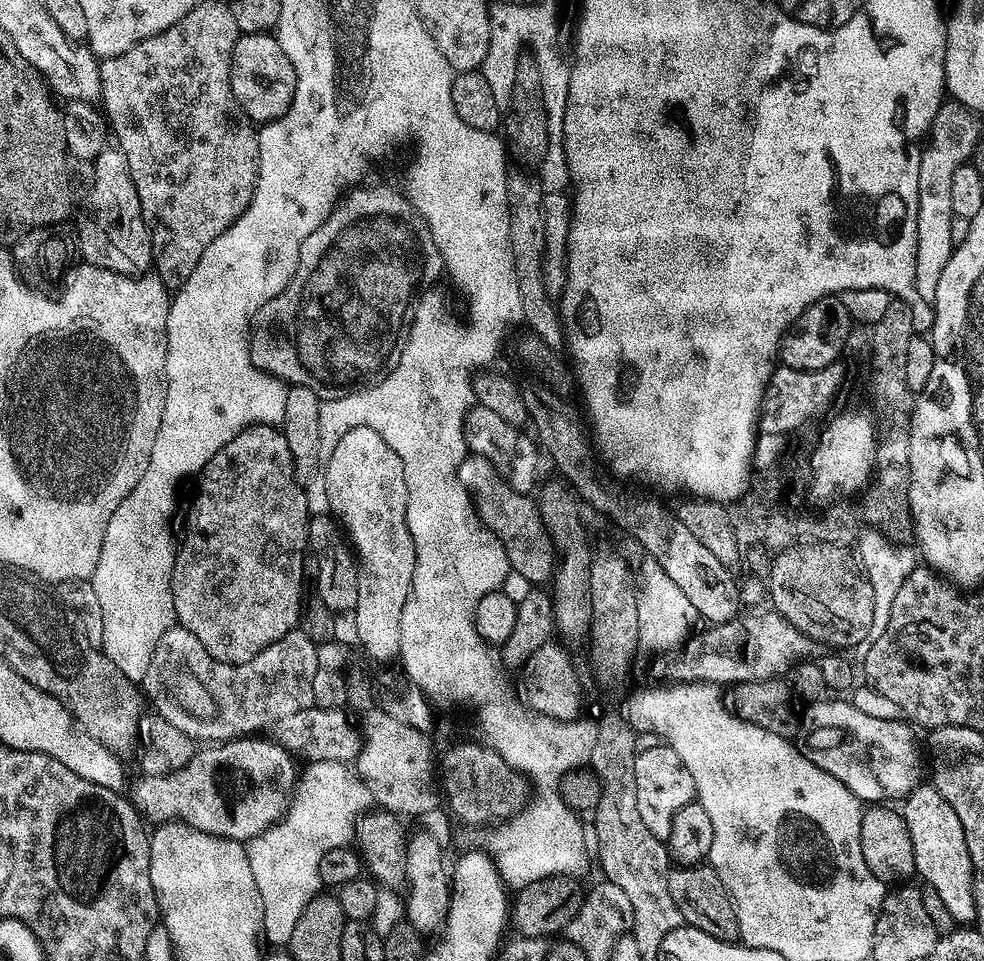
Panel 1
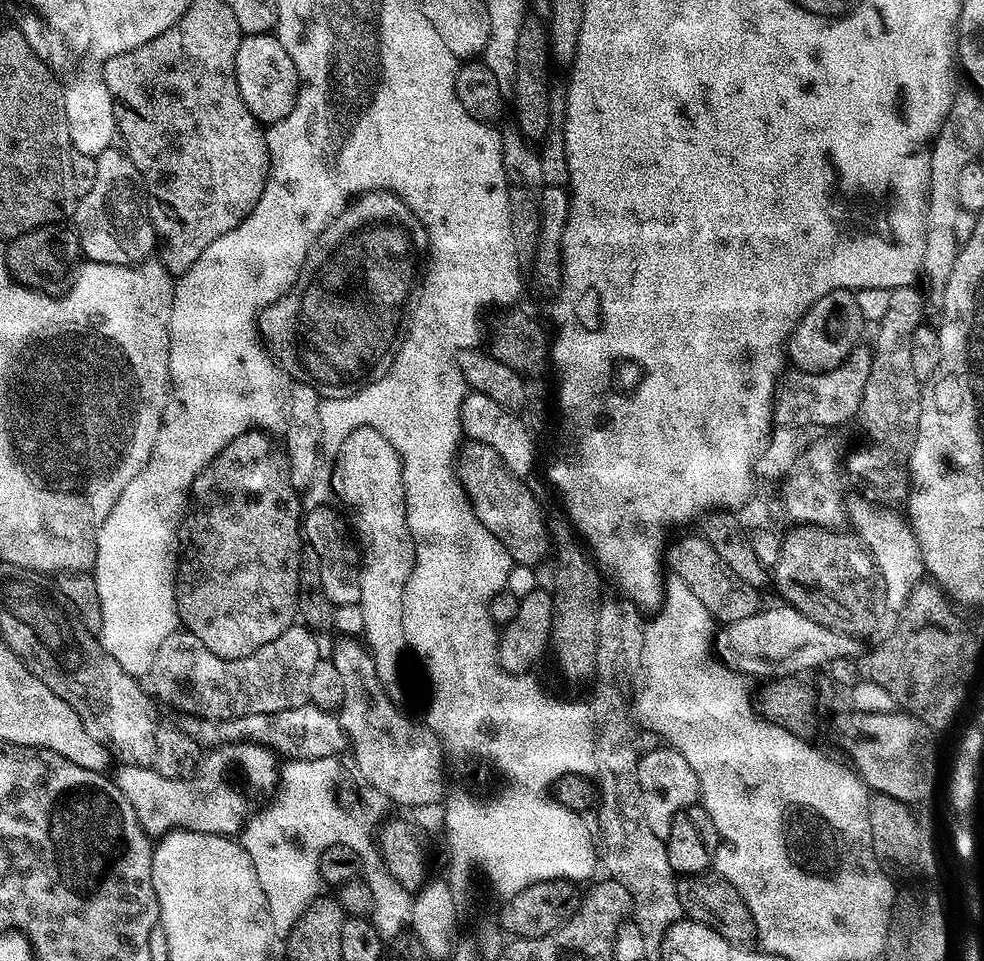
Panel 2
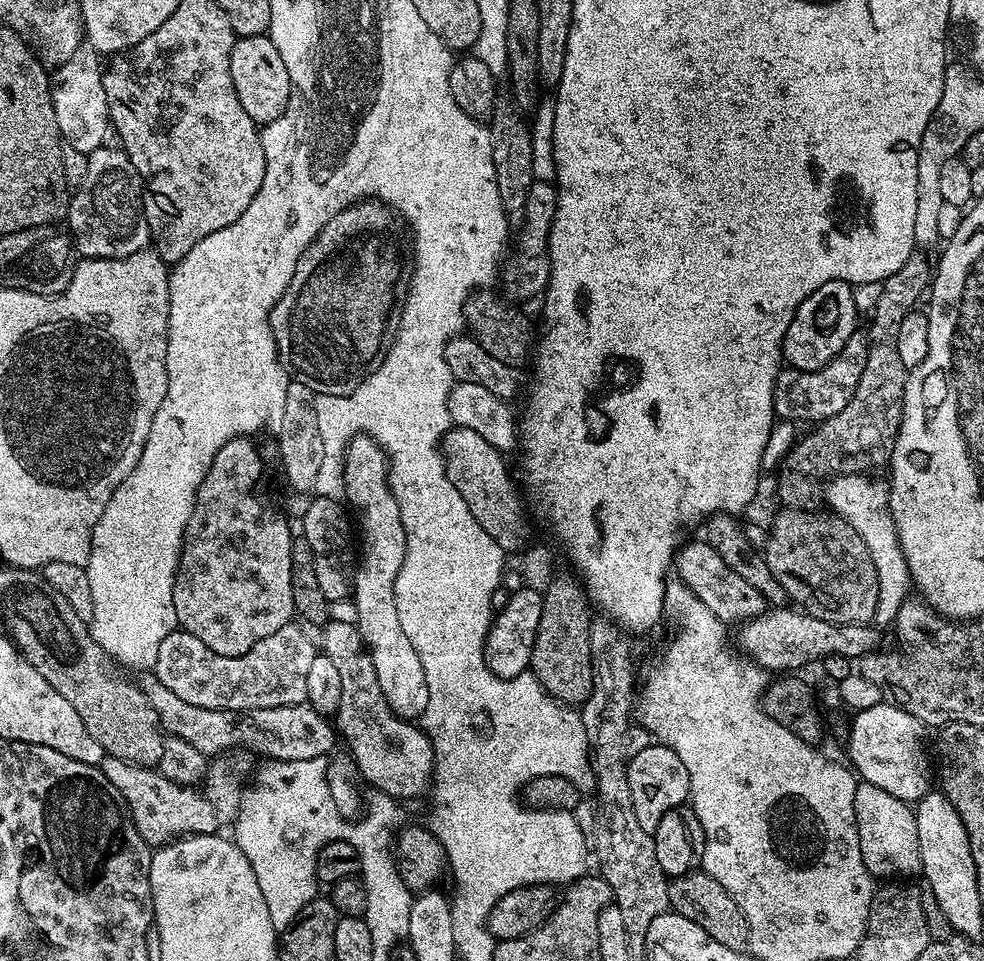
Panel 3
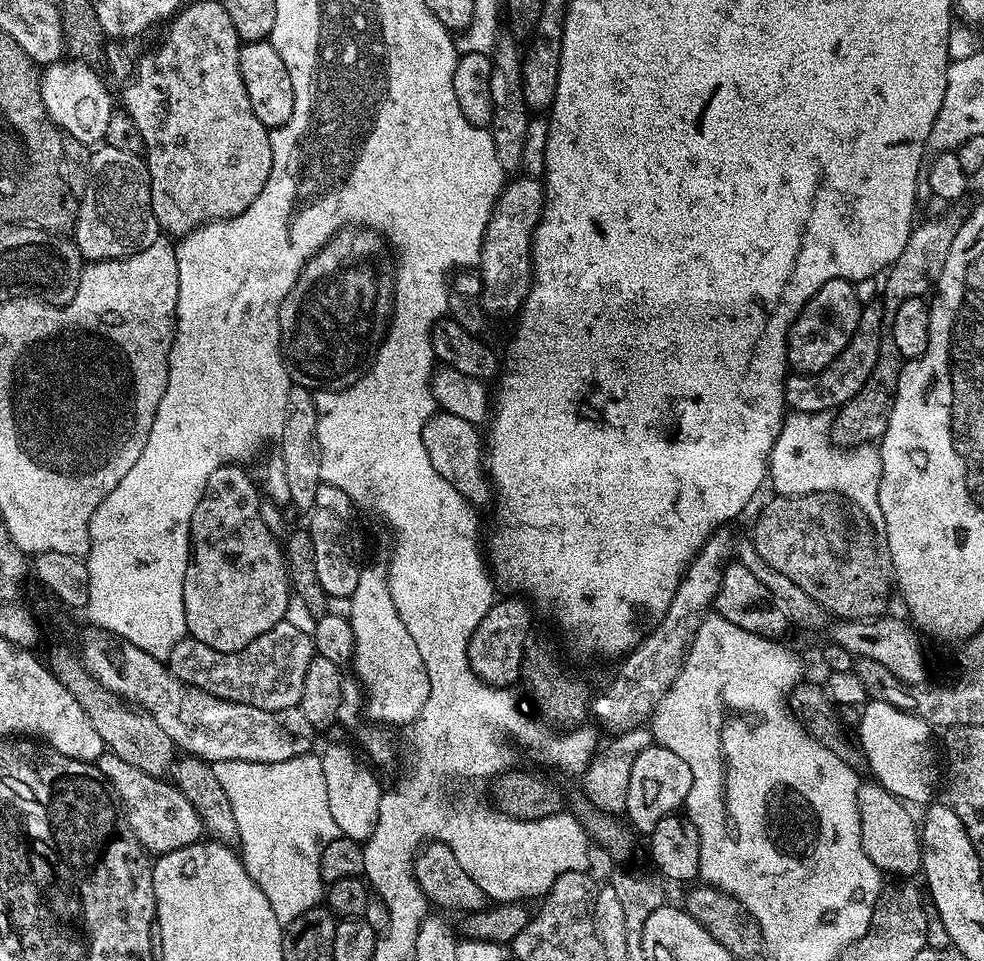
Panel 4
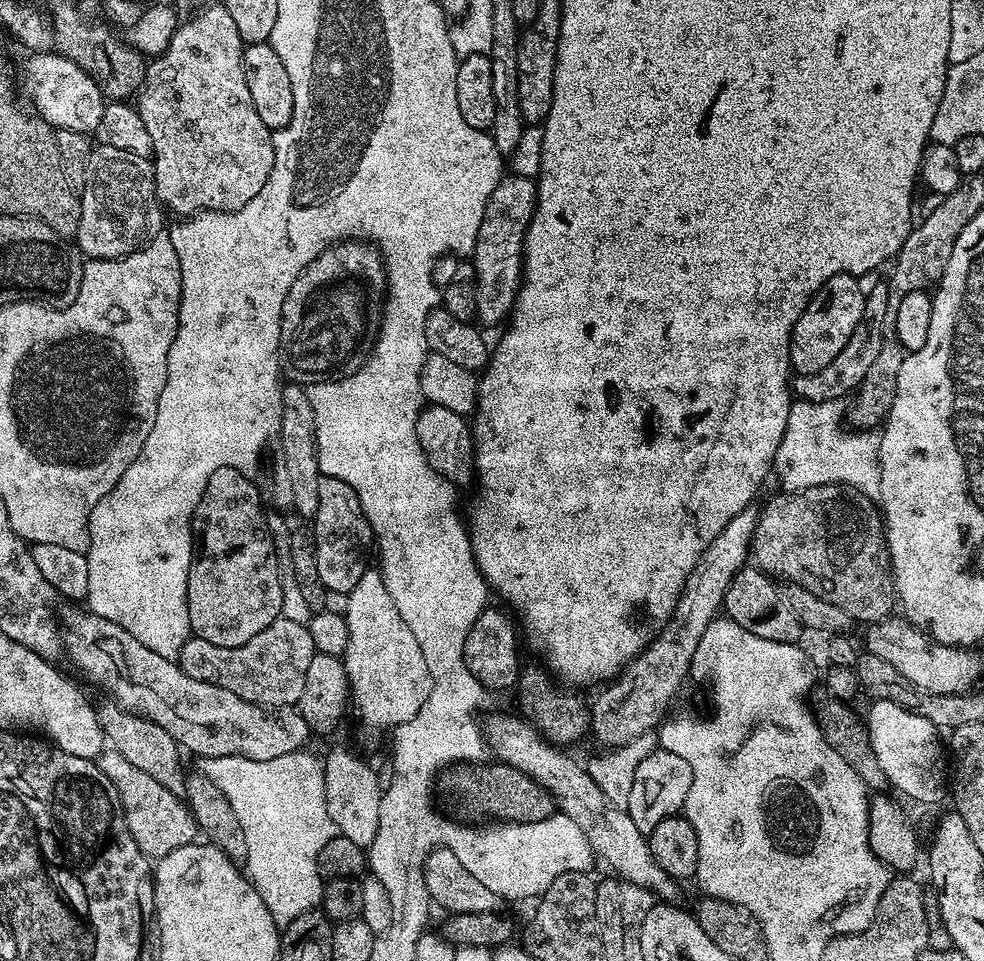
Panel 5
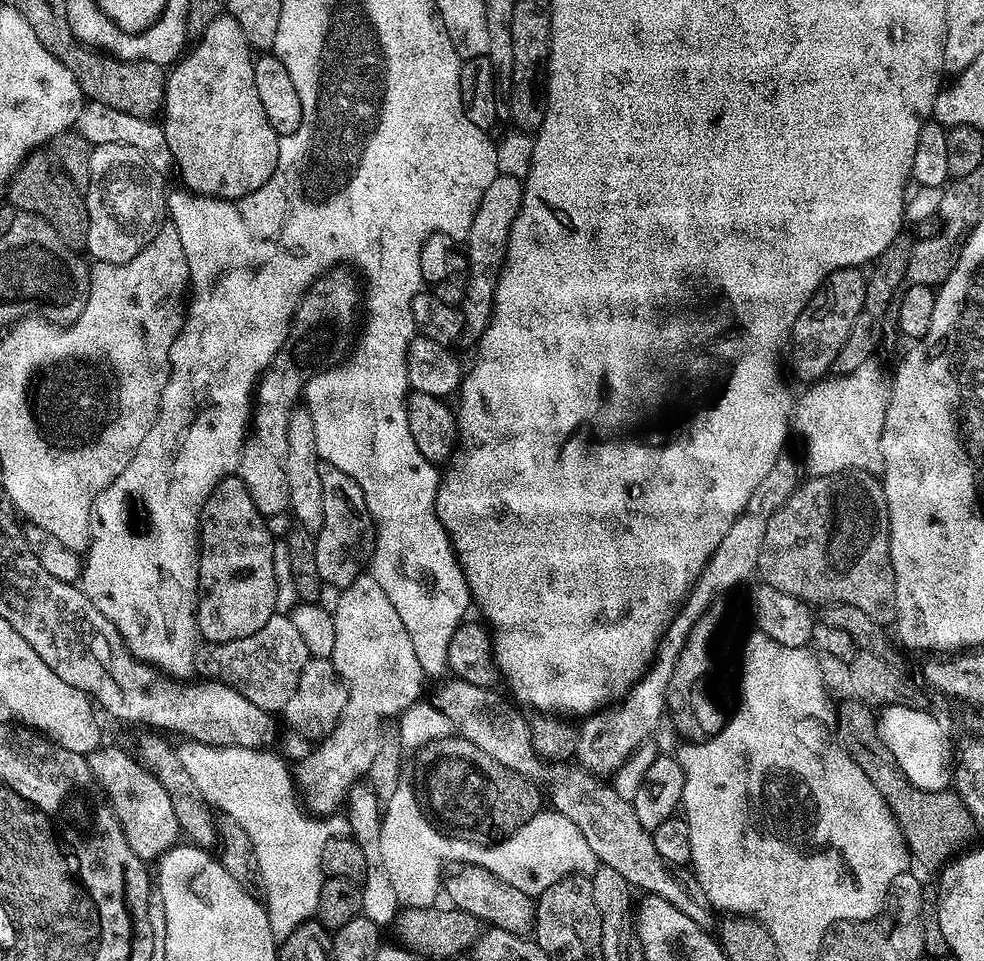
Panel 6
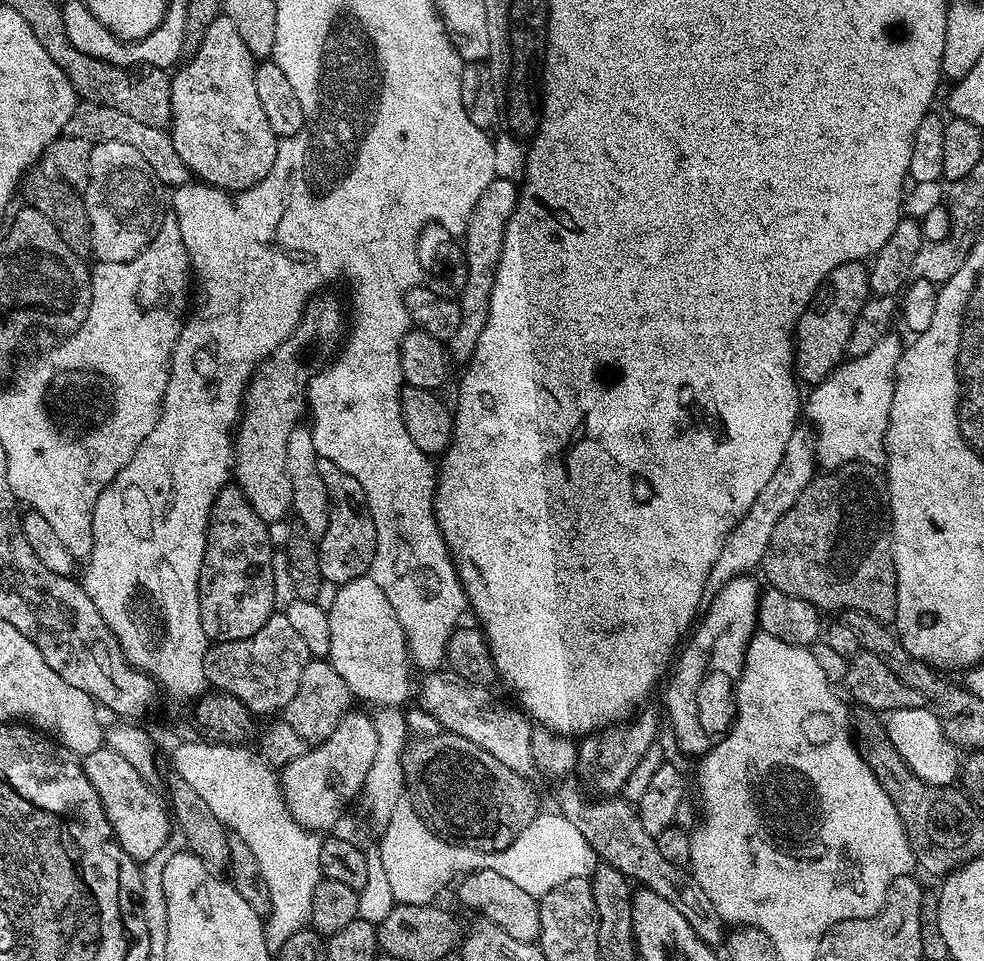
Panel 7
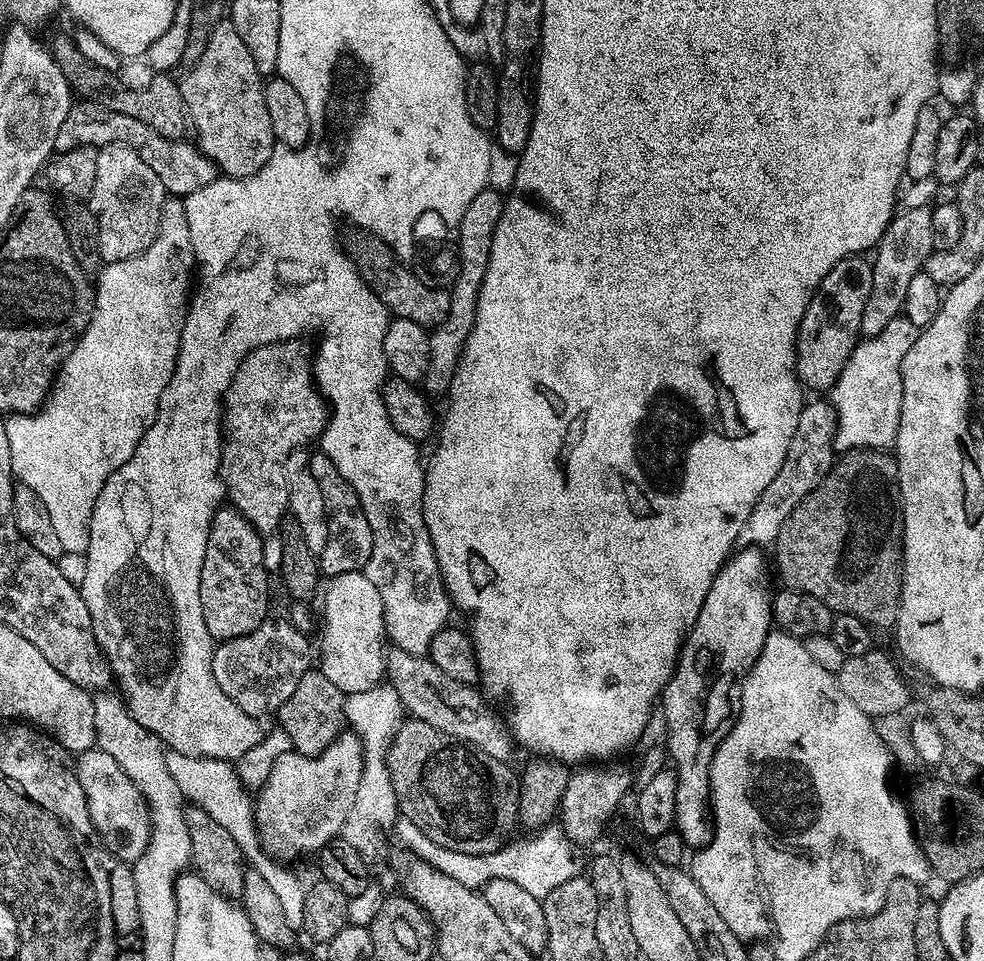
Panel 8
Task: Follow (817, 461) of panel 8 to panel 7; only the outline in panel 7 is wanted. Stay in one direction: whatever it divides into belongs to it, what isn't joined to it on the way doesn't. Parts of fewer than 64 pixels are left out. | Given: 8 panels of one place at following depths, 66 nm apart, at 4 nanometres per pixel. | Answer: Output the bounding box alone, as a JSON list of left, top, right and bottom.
[708,426,817,589]

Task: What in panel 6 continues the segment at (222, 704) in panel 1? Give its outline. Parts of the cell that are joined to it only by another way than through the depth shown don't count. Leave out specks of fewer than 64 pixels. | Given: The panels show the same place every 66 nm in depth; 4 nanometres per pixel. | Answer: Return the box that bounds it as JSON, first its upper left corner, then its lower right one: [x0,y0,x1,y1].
[195,615,310,714]

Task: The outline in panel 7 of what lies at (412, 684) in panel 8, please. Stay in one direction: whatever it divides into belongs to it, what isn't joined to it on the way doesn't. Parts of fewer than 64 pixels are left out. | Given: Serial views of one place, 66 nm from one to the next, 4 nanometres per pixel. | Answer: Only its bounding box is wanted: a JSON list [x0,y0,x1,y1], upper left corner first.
[418,670,537,778]

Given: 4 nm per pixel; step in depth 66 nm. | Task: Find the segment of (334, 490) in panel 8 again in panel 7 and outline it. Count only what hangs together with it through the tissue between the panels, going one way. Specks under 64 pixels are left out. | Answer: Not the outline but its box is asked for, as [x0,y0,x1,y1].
[318,459,376,585]

